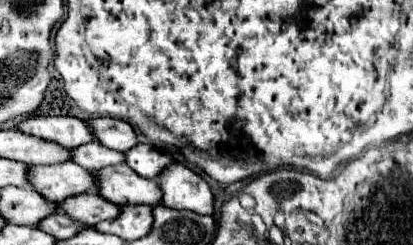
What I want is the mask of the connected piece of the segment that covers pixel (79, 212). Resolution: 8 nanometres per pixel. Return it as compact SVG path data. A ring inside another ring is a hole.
M82 192L70 196L58 204L58 210L90 228L102 220L112 220L114 216L118 216L118 206L102 200L102 196L98 196L96 192Z

